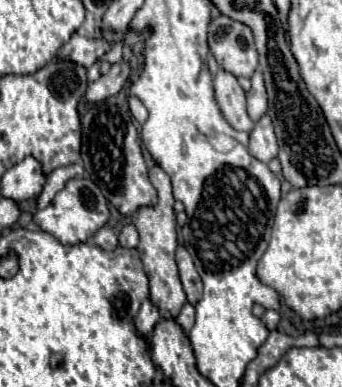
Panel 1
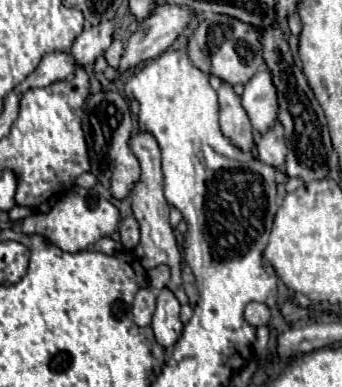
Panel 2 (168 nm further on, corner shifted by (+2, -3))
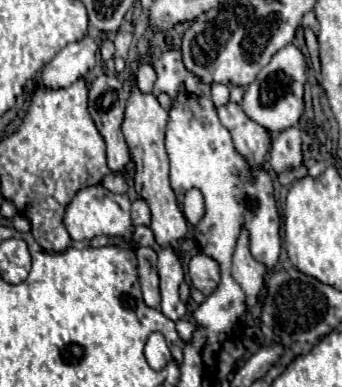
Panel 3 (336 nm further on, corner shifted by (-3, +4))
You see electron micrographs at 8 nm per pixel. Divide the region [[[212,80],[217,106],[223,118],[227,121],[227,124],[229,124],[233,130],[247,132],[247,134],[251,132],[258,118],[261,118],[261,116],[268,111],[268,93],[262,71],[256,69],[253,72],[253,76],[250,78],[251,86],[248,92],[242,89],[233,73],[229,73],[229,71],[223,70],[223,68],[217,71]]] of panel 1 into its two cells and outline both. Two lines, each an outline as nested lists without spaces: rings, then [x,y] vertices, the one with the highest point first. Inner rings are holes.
[[[220,68],[212,78],[215,100],[220,113],[233,130],[251,132],[255,122],[246,111],[246,92],[233,73]]]
[[[260,69],[253,72],[250,81],[250,89],[246,92],[246,111],[252,121],[256,122],[268,111],[268,93]]]

